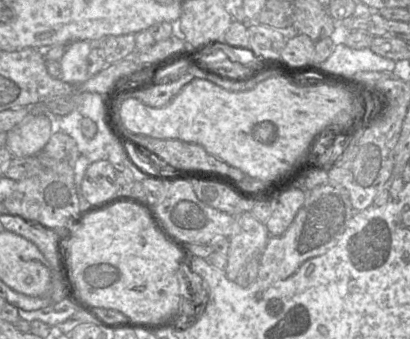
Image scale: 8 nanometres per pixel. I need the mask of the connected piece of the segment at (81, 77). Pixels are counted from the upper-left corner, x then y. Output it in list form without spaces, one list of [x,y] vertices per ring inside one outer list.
[[[77,40],[70,44],[59,61],[62,81],[80,84],[90,77],[87,70],[87,58],[94,47],[95,42],[89,40]]]

